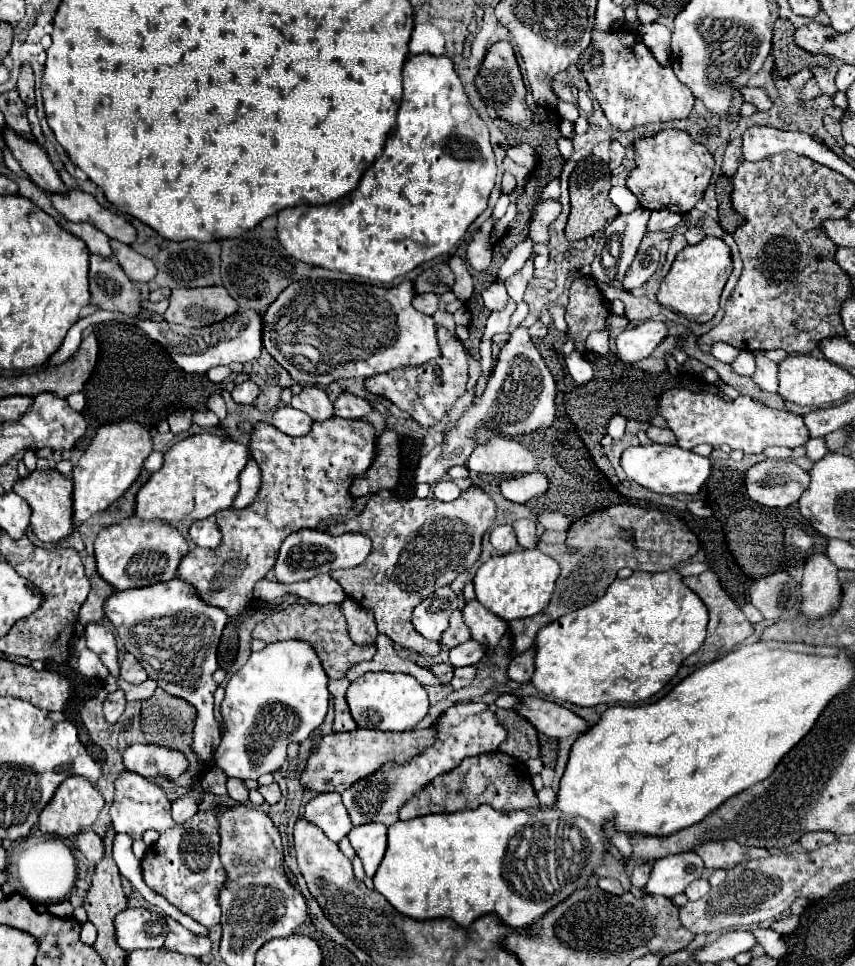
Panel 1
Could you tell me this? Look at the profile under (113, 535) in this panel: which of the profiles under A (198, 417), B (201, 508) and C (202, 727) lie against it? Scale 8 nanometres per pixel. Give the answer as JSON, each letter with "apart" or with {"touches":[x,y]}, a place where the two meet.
{"A":"apart","B":{"touches":[153,519]},"C":{"touches":[145,585]}}

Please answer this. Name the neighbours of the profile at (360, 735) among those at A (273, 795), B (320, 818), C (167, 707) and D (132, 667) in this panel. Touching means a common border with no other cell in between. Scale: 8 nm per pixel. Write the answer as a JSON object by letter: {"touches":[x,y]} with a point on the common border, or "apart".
{"A":"apart","B":{"touches":[329,792]},"C":"apart","D":"apart"}

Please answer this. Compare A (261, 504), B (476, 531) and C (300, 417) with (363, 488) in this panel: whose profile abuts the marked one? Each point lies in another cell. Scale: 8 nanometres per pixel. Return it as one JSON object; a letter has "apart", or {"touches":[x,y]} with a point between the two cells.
{"A":{"touches":[364,472]},"B":{"touches":[380,490]},"C":"apart"}

